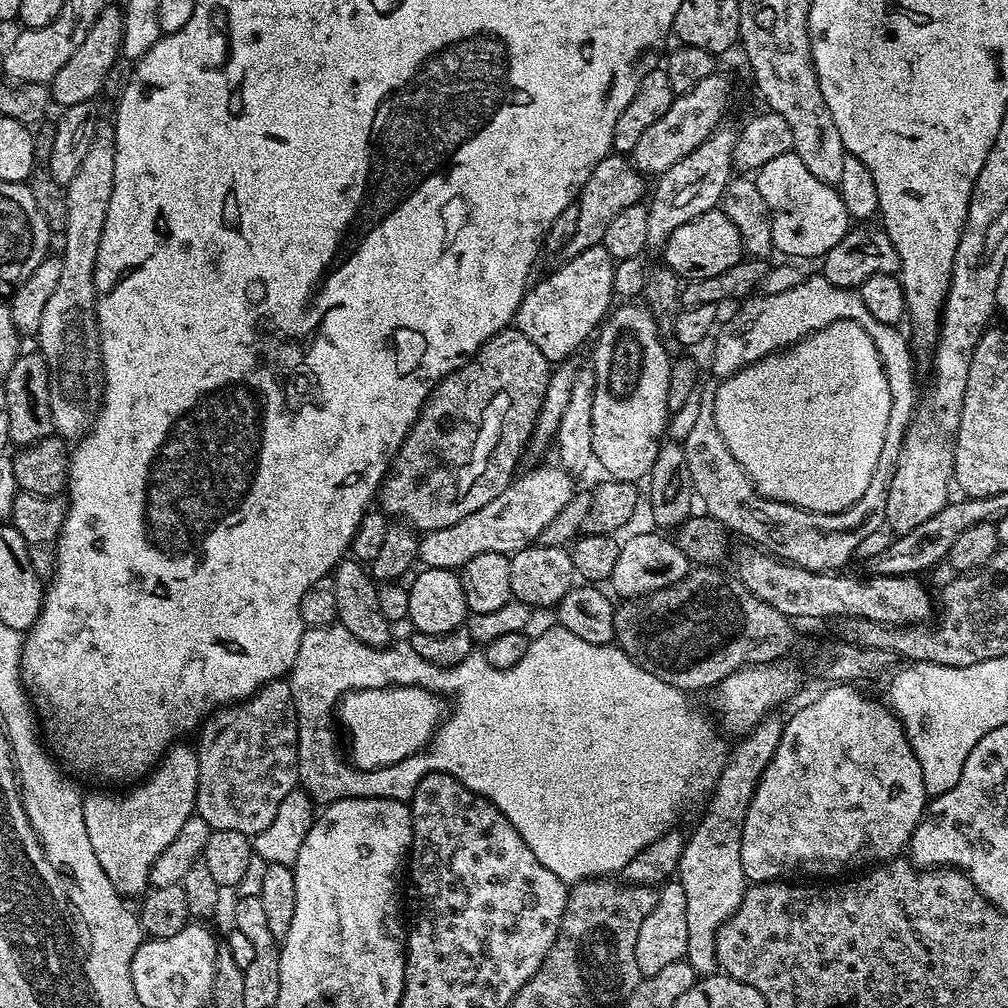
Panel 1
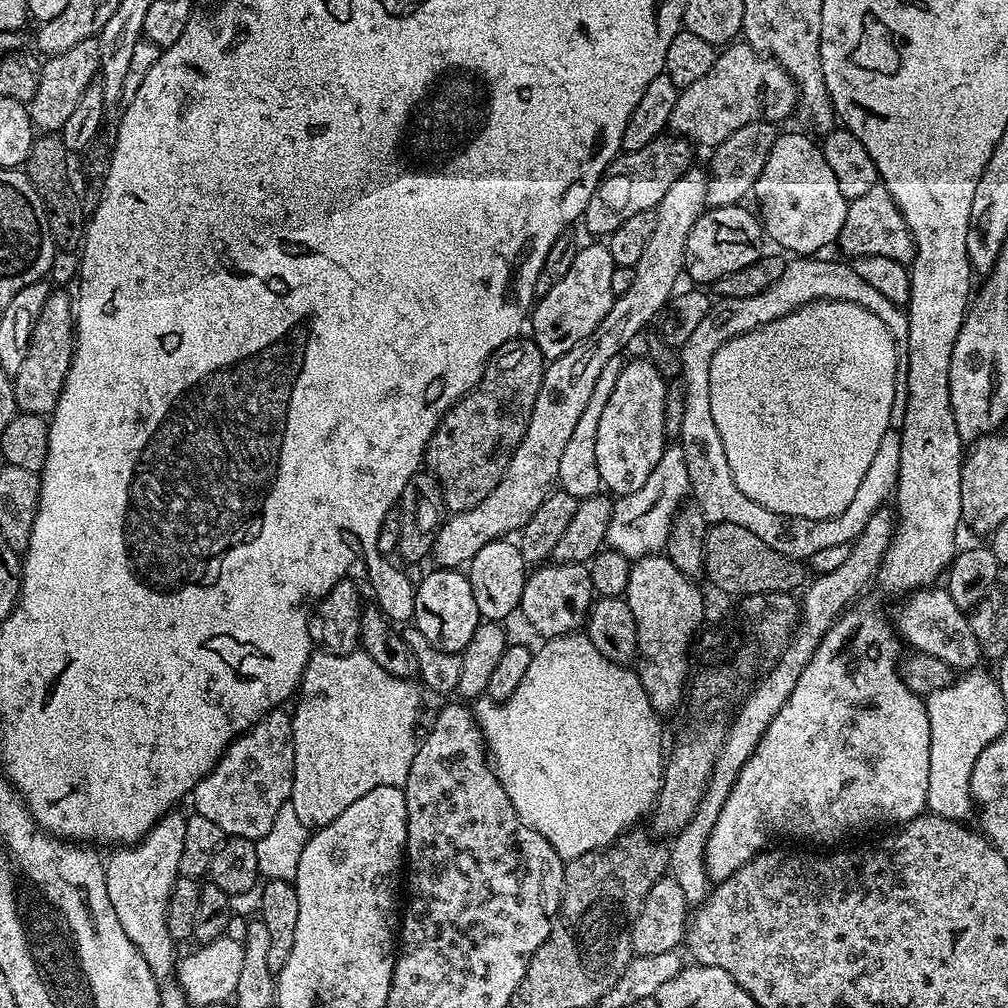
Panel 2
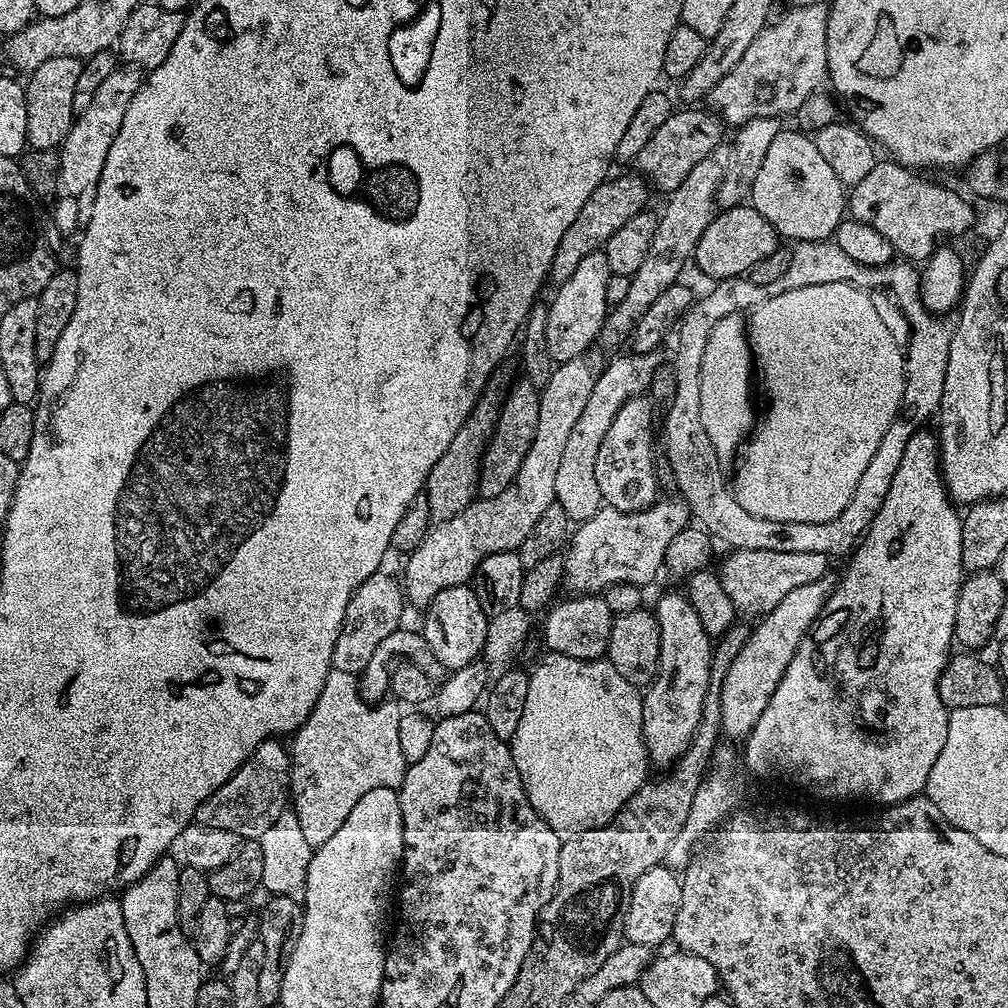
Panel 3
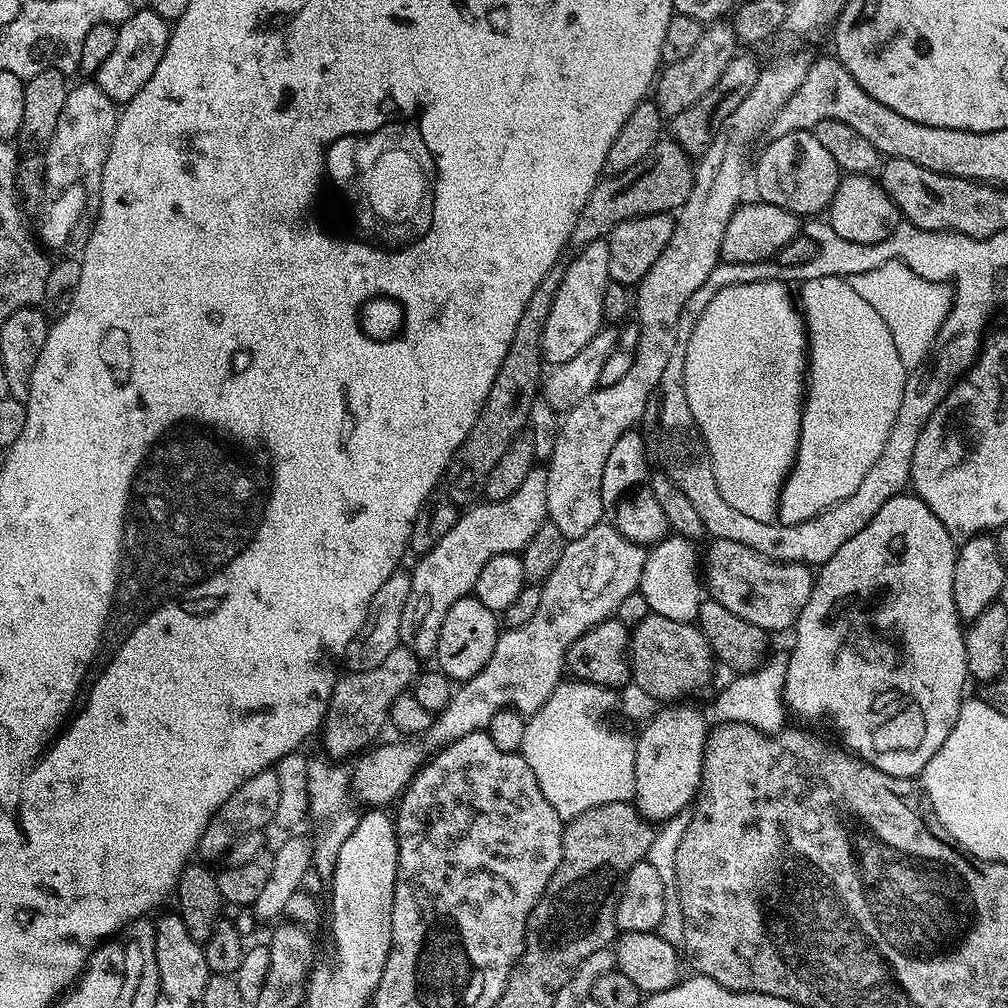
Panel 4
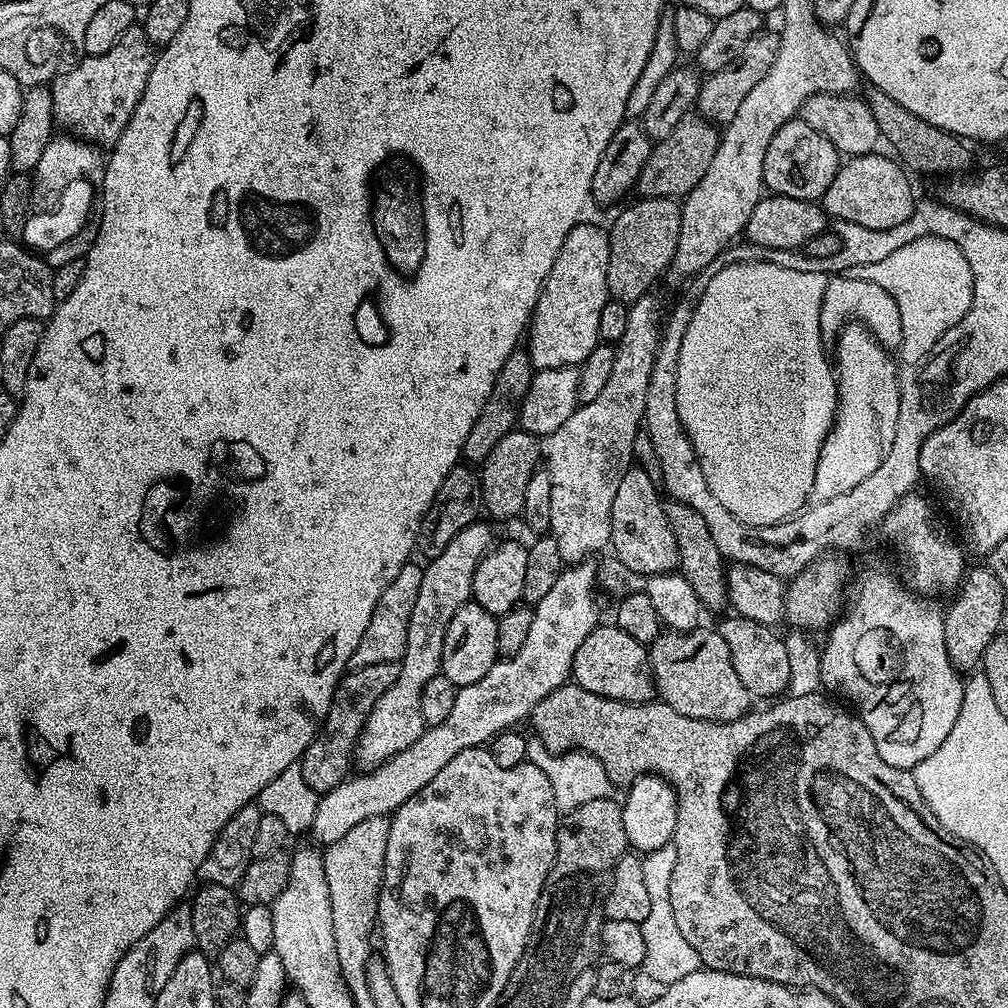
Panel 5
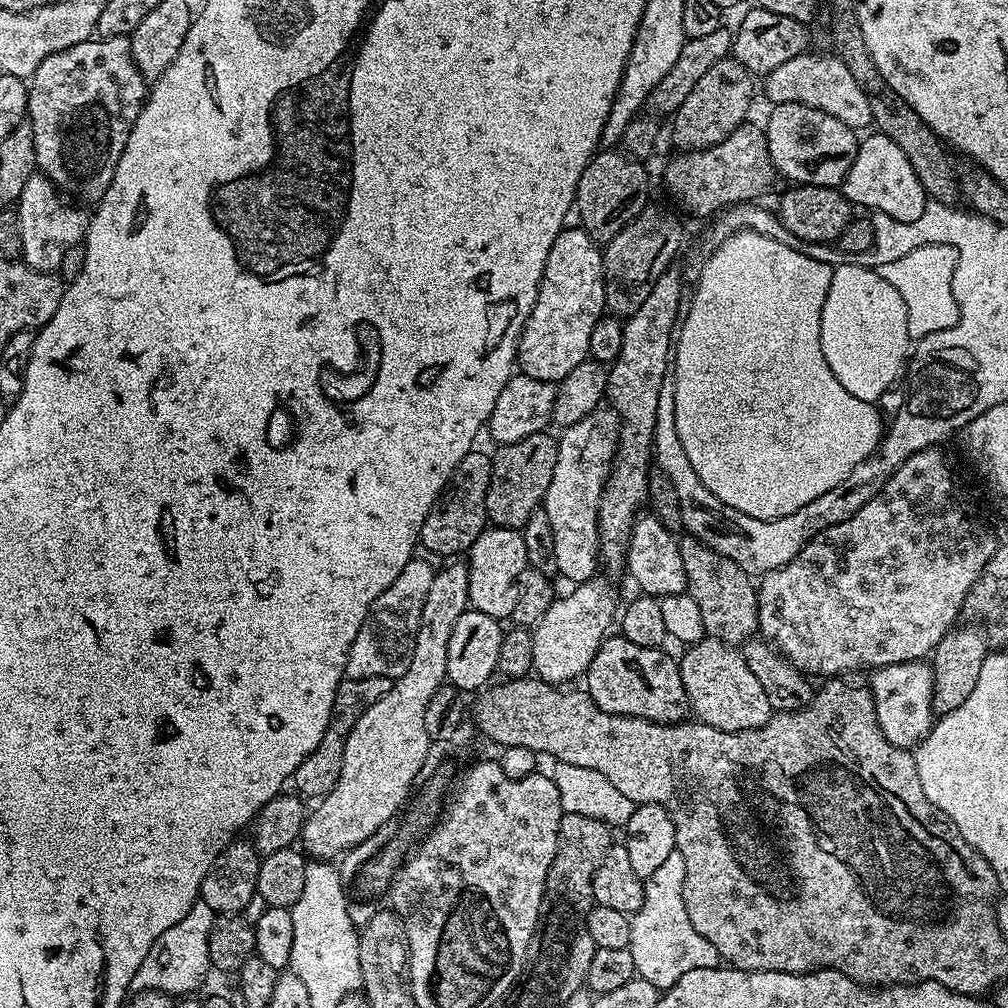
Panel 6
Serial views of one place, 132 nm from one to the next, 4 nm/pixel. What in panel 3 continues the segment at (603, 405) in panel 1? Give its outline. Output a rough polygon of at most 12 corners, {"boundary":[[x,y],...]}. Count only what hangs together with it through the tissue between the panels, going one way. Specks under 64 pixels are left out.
{"boundary":[[628,400],[594,462],[600,499],[622,512],[658,500],[652,408]]}

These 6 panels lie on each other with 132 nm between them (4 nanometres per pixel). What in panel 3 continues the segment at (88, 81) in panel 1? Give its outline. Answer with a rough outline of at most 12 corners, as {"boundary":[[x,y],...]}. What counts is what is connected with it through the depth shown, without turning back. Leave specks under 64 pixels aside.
{"boundary":[[78,58],[27,77],[29,149],[59,149],[78,112]]}

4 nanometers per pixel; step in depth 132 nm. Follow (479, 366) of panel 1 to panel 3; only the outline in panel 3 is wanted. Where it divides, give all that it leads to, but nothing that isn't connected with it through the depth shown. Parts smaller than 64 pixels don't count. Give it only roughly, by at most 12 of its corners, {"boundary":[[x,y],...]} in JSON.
{"boundary":[[517,379],[480,460],[479,499],[514,482],[538,430],[540,389]]}

